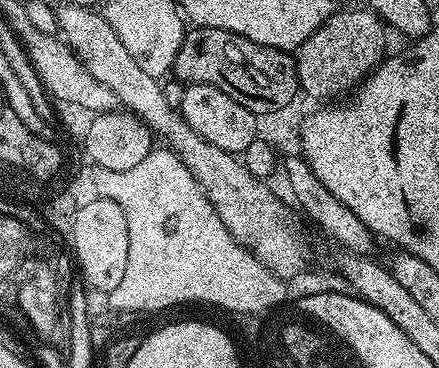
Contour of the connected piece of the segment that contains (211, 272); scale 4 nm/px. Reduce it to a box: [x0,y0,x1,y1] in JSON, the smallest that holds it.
[93,149,238,307]

